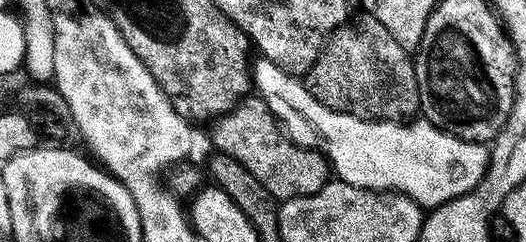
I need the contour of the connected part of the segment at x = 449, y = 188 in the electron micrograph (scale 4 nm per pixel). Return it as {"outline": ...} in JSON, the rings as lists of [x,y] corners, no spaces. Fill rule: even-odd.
{"outline":[[[260,63],[260,66],[257,69],[255,66],[254,69],[254,89],[264,96],[265,103],[272,108],[271,116],[281,126],[284,124],[301,146],[312,147],[312,144],[317,141],[324,148],[324,153],[328,156],[333,171],[336,172],[333,174],[345,184],[359,189],[403,193],[405,197],[415,201],[421,207],[441,205],[450,199],[466,195],[480,184],[484,168],[488,165],[488,149],[481,142],[464,141],[460,137],[445,133],[435,125],[428,124],[423,119],[412,119],[407,123],[363,121],[362,118],[349,113],[336,113],[333,109],[319,105],[308,93],[307,88],[296,81],[299,80],[295,76],[282,72],[274,65]]]}

